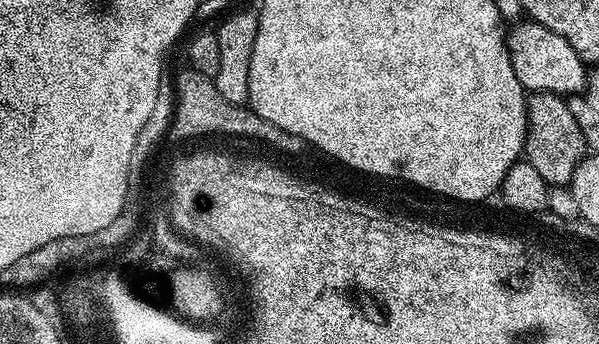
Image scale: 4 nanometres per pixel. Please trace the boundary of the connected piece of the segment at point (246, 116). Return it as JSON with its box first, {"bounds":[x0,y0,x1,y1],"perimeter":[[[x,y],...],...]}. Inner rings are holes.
{"bounds":[169,69,308,155],"perimeter":[[[183,69],[180,78],[175,83],[175,110],[169,137],[185,142],[193,131],[203,126],[205,129],[227,128],[232,132],[248,132],[254,138],[265,139],[266,142],[276,143],[283,155],[302,154],[308,150],[304,138],[290,134],[282,127],[266,121],[247,105],[232,104],[218,94],[215,81],[211,77],[200,75],[192,69]]]}

